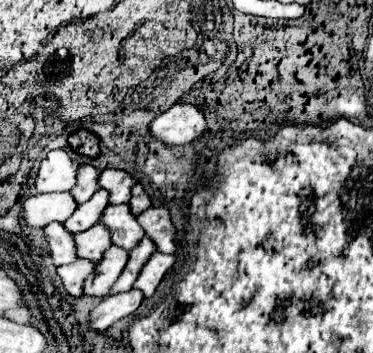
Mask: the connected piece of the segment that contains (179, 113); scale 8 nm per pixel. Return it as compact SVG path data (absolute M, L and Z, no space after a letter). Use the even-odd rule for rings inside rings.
M177 102L167 112L159 114L149 128L151 134L167 146L191 144L195 138L203 136L207 130L207 120L203 110L199 110L195 104Z

